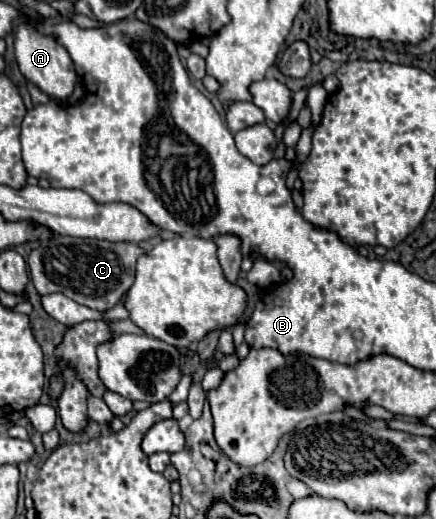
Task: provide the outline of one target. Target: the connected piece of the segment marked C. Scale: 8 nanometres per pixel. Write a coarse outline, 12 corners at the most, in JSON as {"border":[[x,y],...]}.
{"border":[[57,236],[29,254],[39,294],[109,310],[131,288],[131,242]]}

